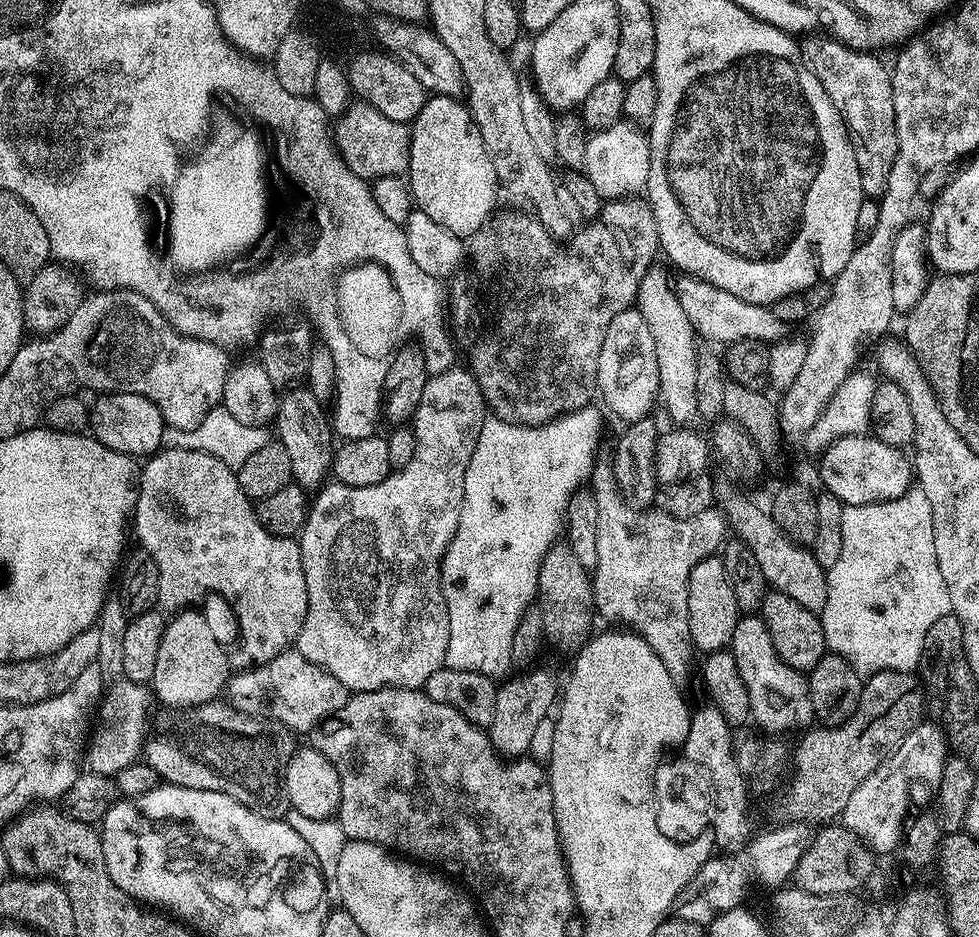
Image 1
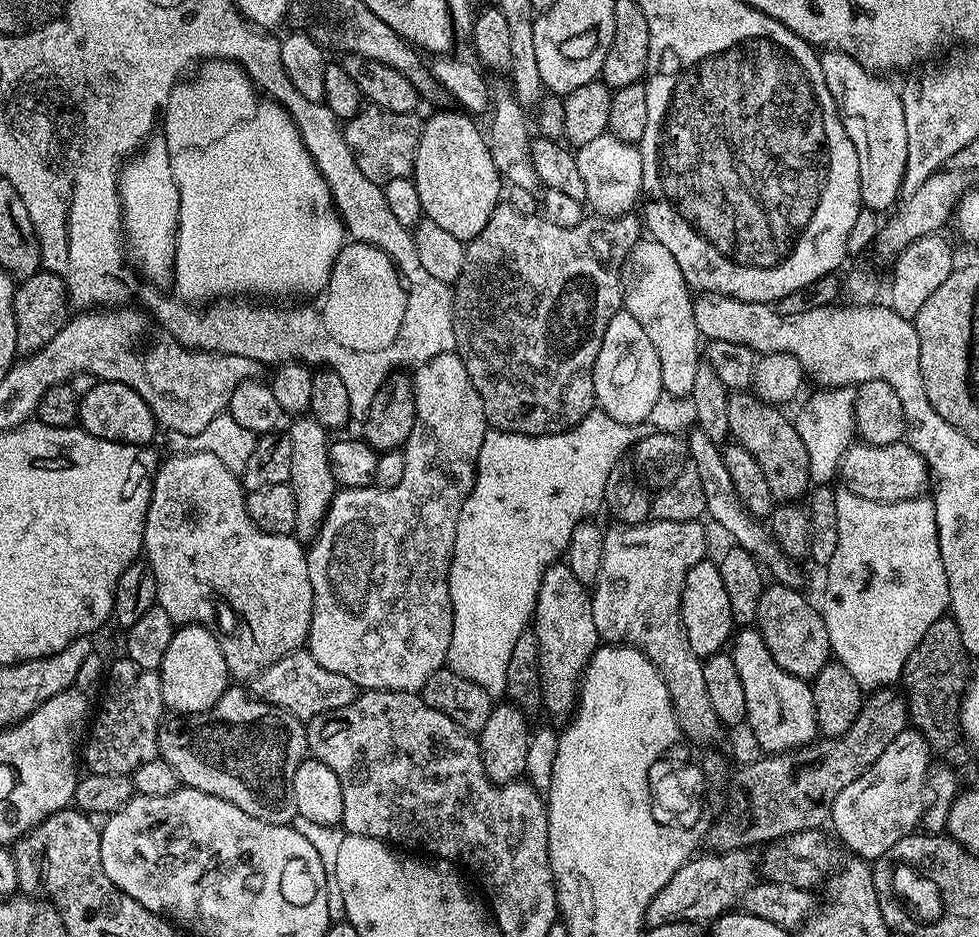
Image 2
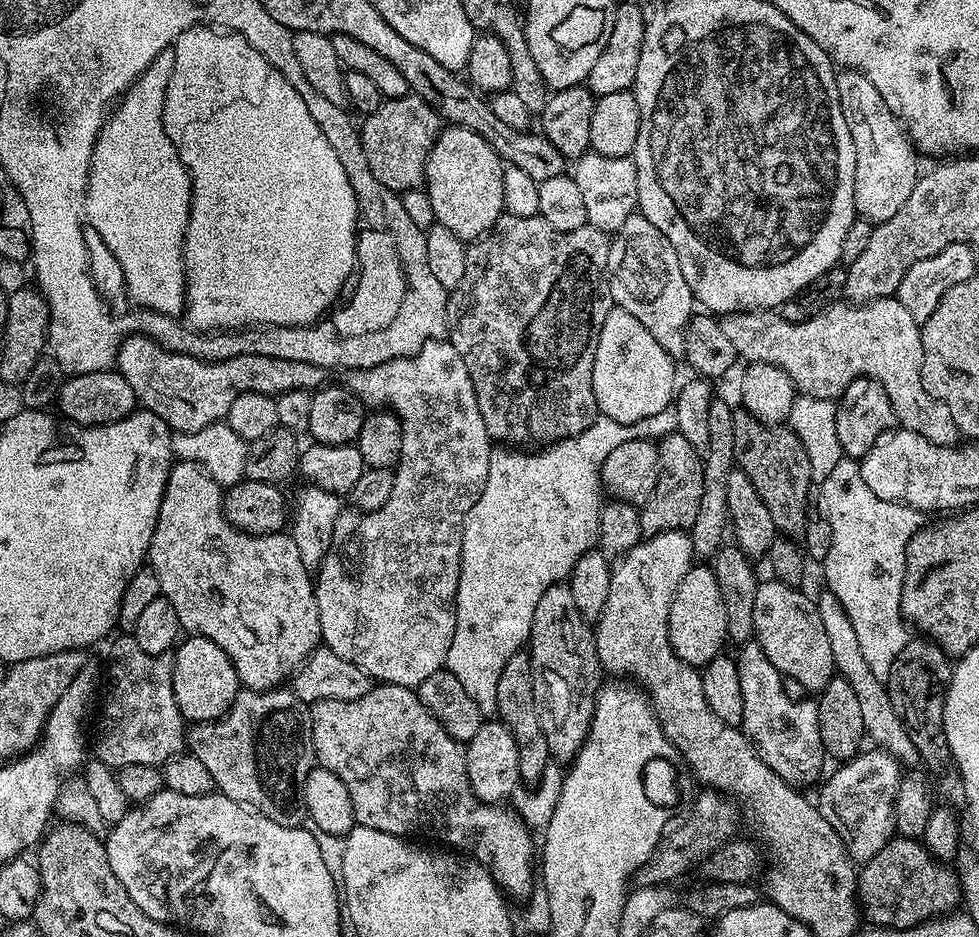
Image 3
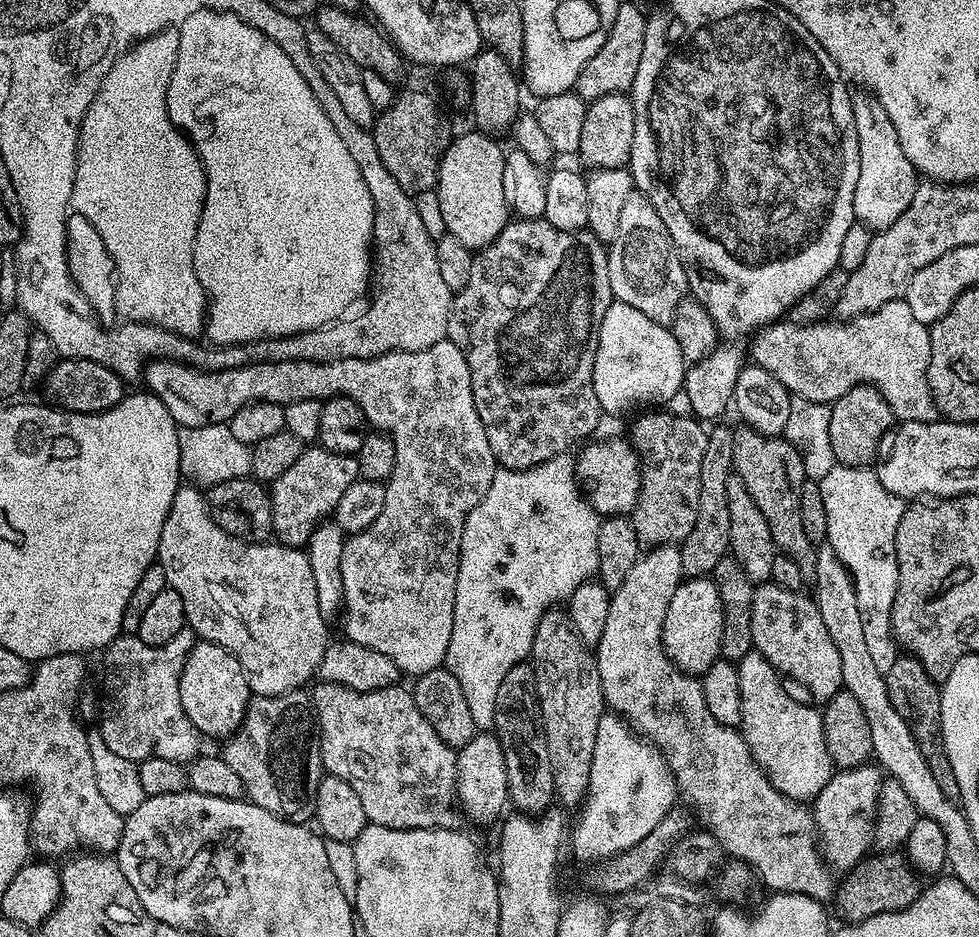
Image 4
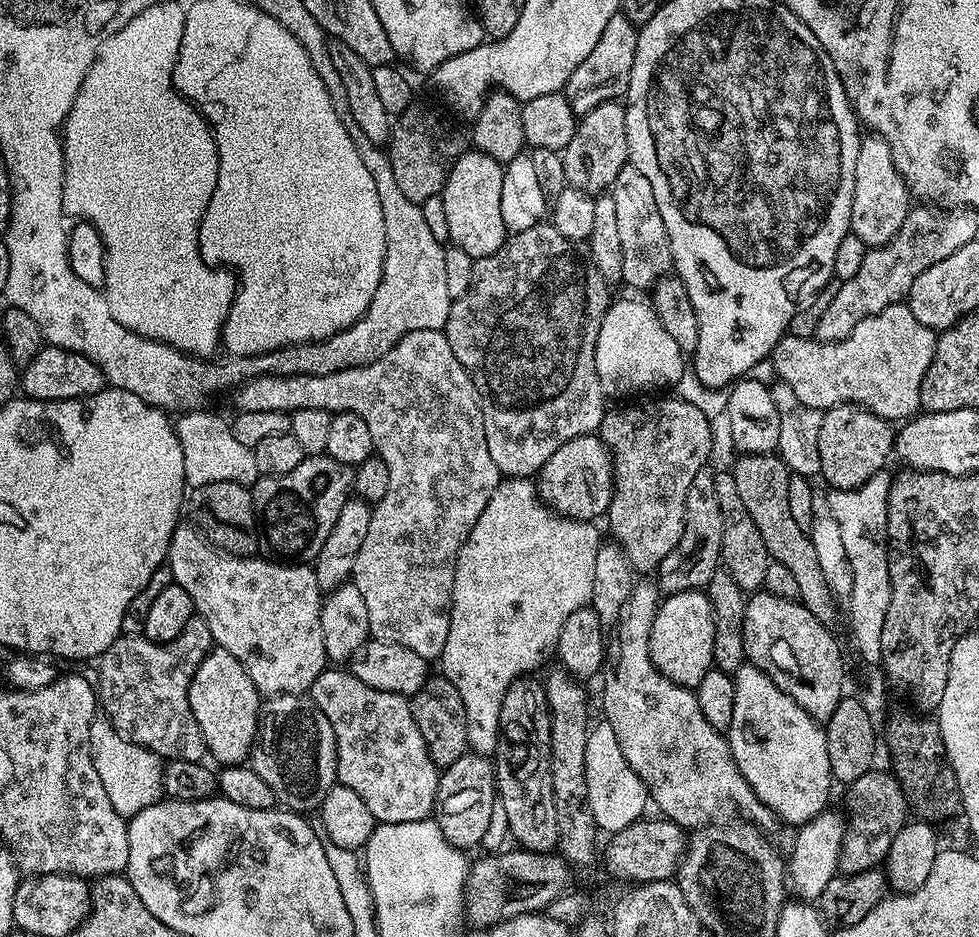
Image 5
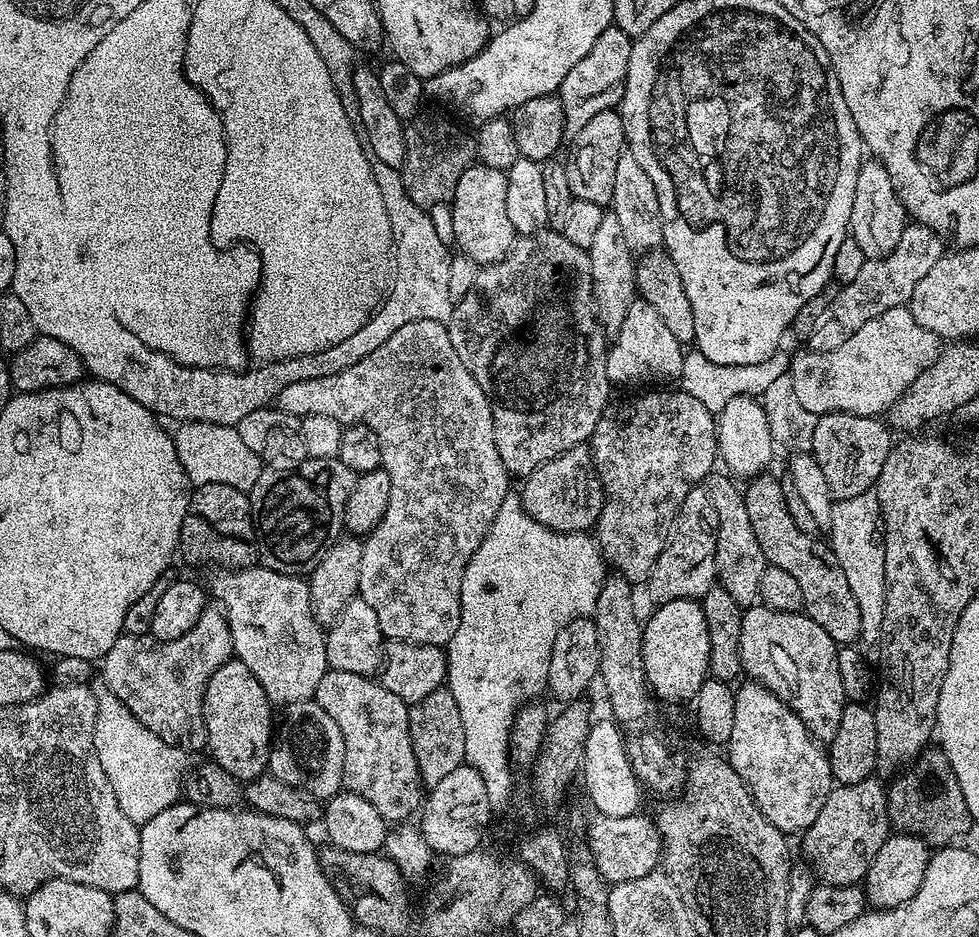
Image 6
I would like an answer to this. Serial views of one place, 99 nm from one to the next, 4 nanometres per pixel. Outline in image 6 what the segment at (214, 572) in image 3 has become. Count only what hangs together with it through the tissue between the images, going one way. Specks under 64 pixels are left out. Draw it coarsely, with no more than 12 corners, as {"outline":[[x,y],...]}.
{"outline":[[220,570],[235,659],[274,706],[330,671],[307,579]]}

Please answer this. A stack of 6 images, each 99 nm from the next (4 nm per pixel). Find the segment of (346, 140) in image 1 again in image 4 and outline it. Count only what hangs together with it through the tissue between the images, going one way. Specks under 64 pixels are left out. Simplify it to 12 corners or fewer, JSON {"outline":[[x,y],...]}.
{"outline":[[403,92],[370,129],[409,194],[431,192],[454,131],[432,96]]}

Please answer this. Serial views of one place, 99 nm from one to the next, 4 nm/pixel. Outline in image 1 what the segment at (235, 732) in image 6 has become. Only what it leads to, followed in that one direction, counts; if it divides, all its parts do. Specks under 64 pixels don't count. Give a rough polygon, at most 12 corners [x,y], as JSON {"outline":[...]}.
{"outline":[[208,620],[164,625],[151,691],[168,708],[211,704],[230,679]]}

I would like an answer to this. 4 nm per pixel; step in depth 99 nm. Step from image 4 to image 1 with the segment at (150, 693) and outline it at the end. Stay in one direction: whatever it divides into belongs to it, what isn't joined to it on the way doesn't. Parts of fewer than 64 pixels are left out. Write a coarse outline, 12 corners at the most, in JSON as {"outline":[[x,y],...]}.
{"outline":[[123,678],[99,701],[87,771],[113,778],[137,763],[149,689]]}

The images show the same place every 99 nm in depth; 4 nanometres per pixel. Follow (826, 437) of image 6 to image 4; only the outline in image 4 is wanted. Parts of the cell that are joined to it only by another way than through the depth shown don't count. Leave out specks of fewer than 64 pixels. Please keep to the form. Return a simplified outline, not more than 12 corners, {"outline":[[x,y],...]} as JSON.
{"outline":[[859,384],[830,405],[838,464],[862,468],[893,431],[886,398]]}

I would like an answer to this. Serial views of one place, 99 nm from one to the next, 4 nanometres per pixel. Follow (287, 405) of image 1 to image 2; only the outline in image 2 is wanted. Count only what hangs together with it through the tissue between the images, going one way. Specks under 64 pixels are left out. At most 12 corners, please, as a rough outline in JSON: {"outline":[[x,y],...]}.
{"outline":[[296,418],[290,438],[295,537],[315,540],[338,485],[329,433]]}

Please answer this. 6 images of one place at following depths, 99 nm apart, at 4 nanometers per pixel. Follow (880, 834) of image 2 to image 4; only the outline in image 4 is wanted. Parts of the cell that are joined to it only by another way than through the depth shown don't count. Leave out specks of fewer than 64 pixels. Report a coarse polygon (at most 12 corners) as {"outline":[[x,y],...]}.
{"outline":[[881,769],[837,771],[810,808],[820,855],[849,872],[874,844]]}

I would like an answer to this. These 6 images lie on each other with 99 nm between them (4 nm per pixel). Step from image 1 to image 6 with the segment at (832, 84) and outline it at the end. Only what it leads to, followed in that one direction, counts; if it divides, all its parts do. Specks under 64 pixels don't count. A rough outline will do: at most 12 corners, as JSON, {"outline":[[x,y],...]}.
{"outline":[[882,166],[854,185],[851,240],[869,260],[890,254],[910,217]]}

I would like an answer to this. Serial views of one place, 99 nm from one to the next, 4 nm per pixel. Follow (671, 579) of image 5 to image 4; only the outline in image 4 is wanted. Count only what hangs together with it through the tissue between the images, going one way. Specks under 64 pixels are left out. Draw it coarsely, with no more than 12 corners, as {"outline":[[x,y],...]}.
{"outline":[[733,429],[708,432],[698,518],[679,545],[704,578],[730,549]]}

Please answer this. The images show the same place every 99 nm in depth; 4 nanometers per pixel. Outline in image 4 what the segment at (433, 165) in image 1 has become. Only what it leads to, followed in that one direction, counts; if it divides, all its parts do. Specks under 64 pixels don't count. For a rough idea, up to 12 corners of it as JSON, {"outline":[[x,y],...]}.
{"outline":[[457,135],[435,191],[447,235],[485,248],[510,222],[505,149]]}

